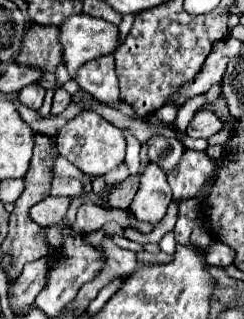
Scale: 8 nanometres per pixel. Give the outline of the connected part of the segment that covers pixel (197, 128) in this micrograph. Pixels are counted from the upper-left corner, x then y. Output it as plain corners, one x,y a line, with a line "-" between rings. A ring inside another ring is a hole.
199,109
193,117
193,121
187,127
187,135
189,137
201,137
201,139
209,139
211,135
215,135
219,129
223,127
223,123
207,109

